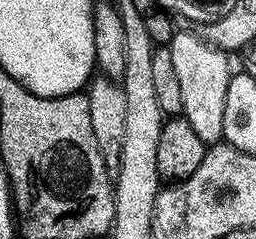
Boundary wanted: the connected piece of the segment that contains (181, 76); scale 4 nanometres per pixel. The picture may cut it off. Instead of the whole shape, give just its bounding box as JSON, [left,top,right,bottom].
[167,32,233,143]

